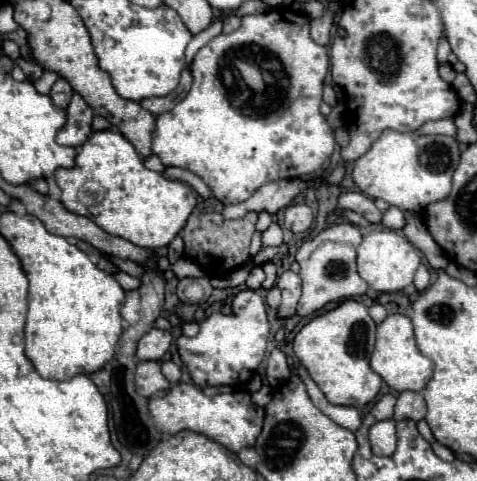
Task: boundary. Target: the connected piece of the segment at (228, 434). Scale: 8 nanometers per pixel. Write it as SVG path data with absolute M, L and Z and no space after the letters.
M176 384L164 396L150 398L148 410L160 432L176 434L180 430L192 430L216 440L230 452L238 452L246 446L254 446L264 422L264 410L256 406L248 392L228 392L218 396L206 396L194 384Z

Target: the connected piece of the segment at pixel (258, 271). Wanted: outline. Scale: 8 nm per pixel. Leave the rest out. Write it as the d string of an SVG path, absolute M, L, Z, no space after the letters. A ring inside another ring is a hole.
M256 266L256 268L250 272L250 276L248 276L248 280L246 280L246 286L252 288L252 290L258 290L258 288L262 286L262 282L264 282L264 270L262 270L262 266Z

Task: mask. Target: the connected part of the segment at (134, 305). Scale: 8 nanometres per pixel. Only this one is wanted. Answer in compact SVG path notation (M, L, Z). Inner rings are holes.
M136 290L126 292L126 302L124 302L120 314L128 324L136 324L136 320L140 318L140 294Z

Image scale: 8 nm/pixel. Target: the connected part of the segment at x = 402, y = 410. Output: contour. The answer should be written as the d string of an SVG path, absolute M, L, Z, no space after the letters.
M400 392L398 394L394 416L392 416L394 422L406 420L406 418L418 422L424 416L426 416L426 402L424 402L422 392Z

